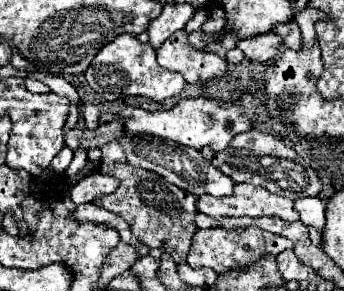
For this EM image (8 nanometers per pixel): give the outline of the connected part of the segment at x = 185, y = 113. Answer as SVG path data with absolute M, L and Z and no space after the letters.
M204 97L182 99L176 107L168 109L168 111L146 111L140 107L126 107L120 113L100 113L100 123L108 123L112 119L124 121L124 135L126 137L150 135L150 137L174 141L174 143L180 143L186 147L194 147L194 149L202 149L208 145L216 153L224 151L234 135L250 129L250 121L244 115L242 107L204 99Z

